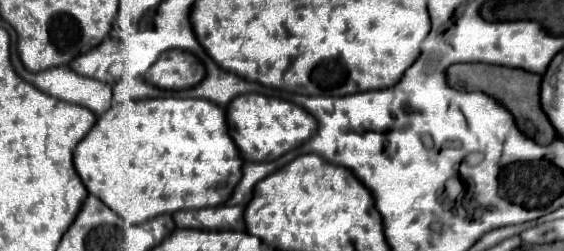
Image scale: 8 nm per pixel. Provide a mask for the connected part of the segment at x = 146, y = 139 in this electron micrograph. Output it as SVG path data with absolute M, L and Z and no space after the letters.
M149 98L111 106L77 144L73 164L85 188L129 224L141 224L159 214L173 214L177 210L221 206L243 178L243 158L229 136L225 110L197 98Z

